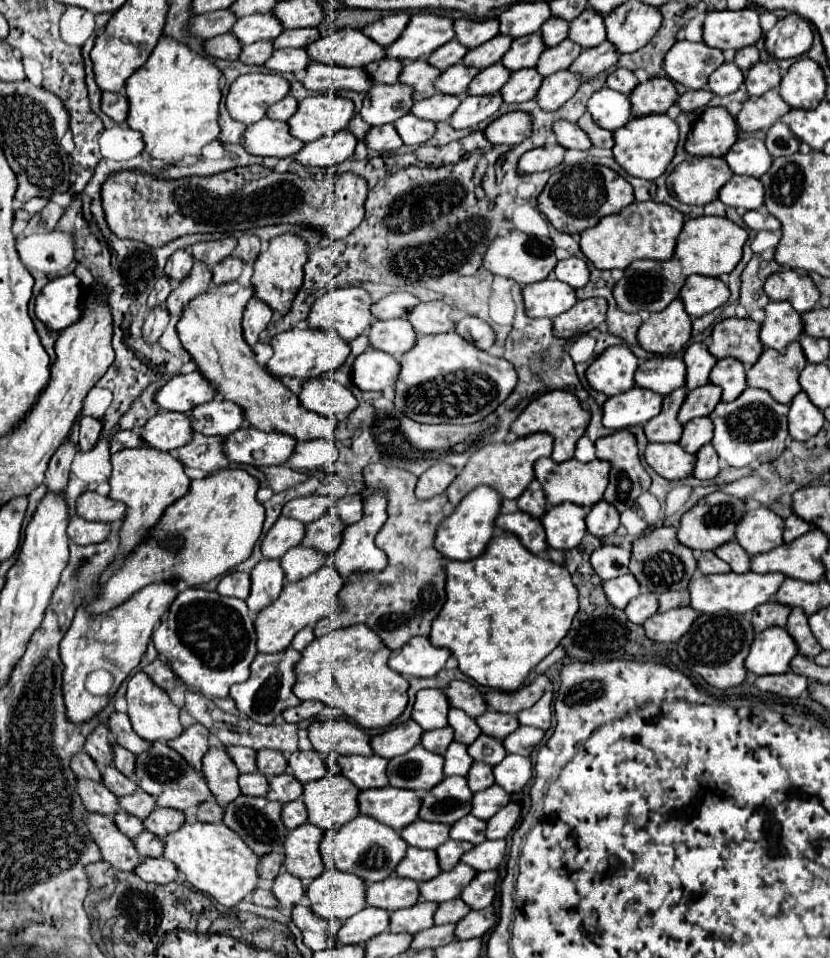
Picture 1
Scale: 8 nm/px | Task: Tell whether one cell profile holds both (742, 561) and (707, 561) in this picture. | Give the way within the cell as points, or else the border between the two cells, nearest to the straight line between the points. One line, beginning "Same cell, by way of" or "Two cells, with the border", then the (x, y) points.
Two cells, with the border (714, 551), (720, 559), (723, 559), (730, 565), (731, 570)

